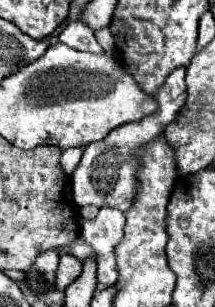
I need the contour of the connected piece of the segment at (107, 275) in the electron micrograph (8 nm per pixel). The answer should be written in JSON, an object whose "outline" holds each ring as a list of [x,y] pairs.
{"outline":[[[100,208],[98,216],[82,222],[82,238],[98,254],[98,282],[112,286],[118,280],[114,246],[122,240],[124,234],[124,214],[116,208]]]}

